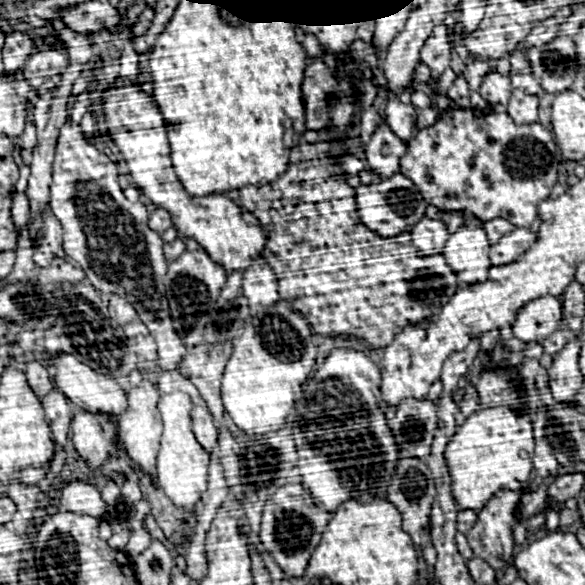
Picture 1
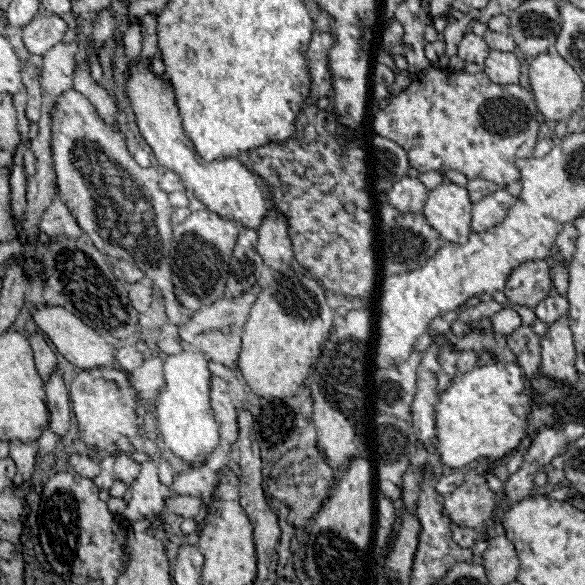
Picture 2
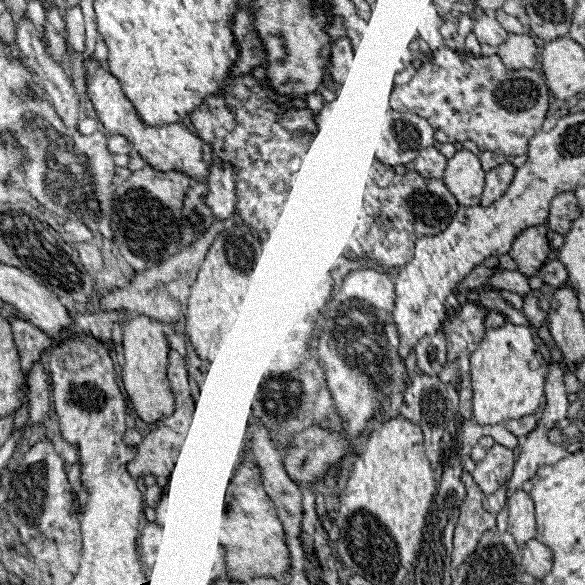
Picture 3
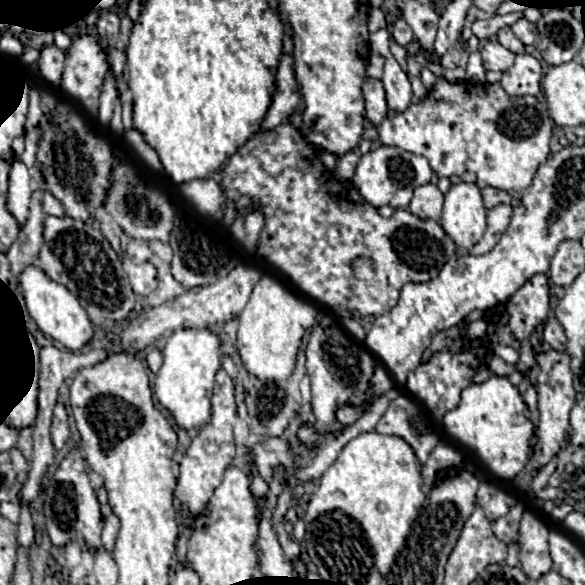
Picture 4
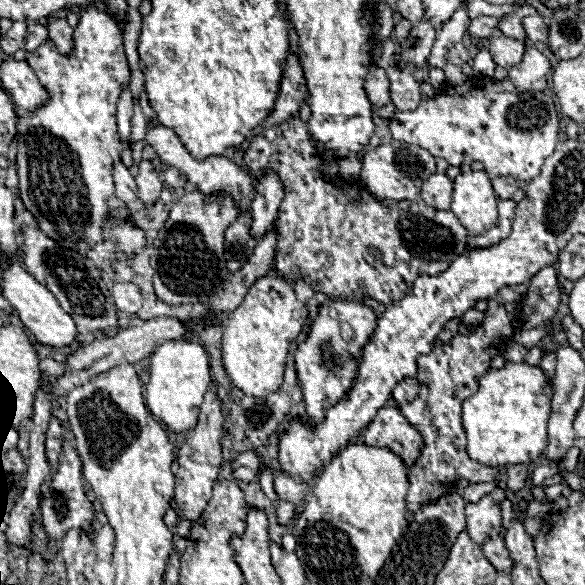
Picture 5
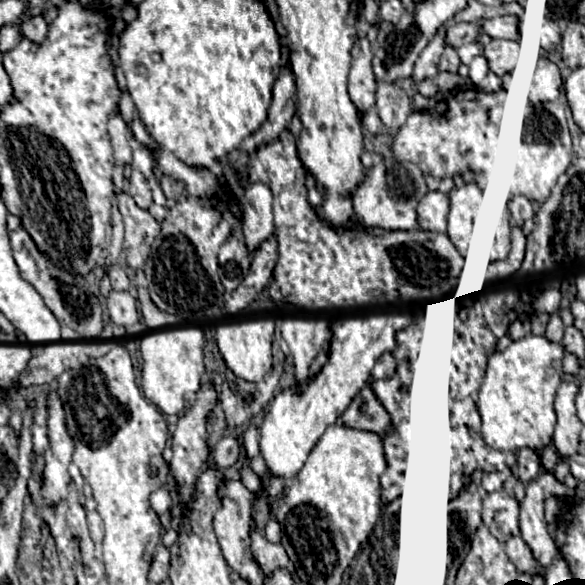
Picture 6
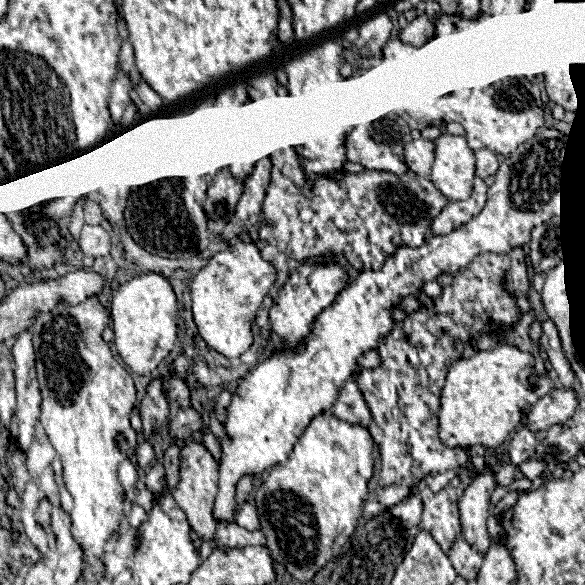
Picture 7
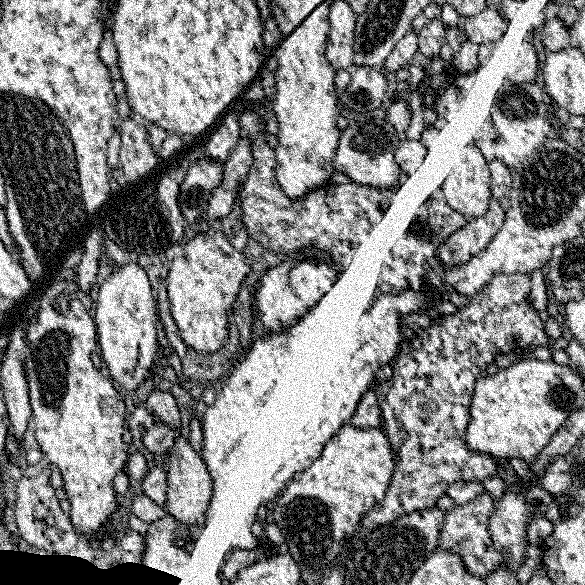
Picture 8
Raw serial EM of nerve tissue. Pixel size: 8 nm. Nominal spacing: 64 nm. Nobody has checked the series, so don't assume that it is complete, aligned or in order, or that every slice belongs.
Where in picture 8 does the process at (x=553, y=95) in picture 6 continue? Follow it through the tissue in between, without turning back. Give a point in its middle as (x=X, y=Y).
(x=520, y=65)

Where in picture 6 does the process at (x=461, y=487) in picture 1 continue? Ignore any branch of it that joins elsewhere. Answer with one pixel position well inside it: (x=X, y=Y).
(x=516, y=404)

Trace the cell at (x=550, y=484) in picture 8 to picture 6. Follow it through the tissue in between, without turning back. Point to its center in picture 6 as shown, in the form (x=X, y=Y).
(x=566, y=440)

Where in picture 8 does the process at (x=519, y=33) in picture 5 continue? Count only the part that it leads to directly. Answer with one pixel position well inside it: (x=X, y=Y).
(x=469, y=2)

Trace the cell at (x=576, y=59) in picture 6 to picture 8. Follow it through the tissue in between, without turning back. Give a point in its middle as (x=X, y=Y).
(x=555, y=34)

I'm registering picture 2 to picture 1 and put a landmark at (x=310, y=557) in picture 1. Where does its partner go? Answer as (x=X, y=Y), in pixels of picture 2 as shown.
(x=319, y=520)

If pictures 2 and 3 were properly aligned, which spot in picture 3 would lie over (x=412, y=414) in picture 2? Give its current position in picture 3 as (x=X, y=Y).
(x=448, y=377)

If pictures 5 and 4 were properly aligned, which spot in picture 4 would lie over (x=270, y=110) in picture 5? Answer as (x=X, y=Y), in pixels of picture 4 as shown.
(x=259, y=122)

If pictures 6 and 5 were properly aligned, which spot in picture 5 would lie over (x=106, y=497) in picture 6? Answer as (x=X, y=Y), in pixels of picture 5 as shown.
(x=117, y=513)

